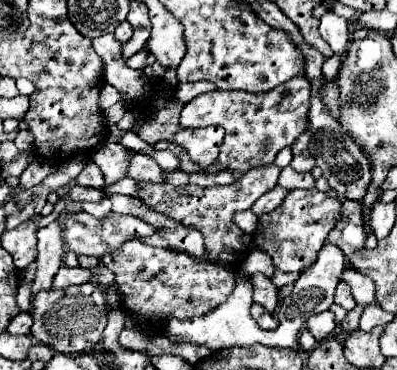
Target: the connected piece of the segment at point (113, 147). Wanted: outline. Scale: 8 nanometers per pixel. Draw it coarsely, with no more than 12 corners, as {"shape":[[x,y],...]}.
{"shape":[[105,142],[91,152],[101,168],[105,186],[127,178],[135,150]]}

